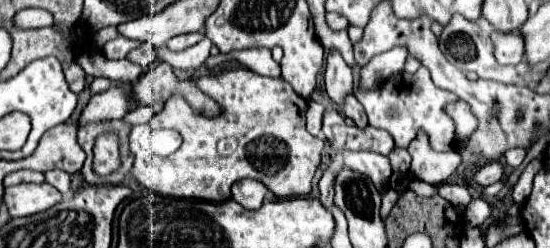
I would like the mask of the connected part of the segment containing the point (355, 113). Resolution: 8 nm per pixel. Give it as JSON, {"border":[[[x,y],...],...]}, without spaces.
{"border":[[[353,94],[347,96],[347,100],[343,104],[343,114],[349,116],[357,128],[367,128],[367,116],[363,112],[363,106],[353,98]]]}

